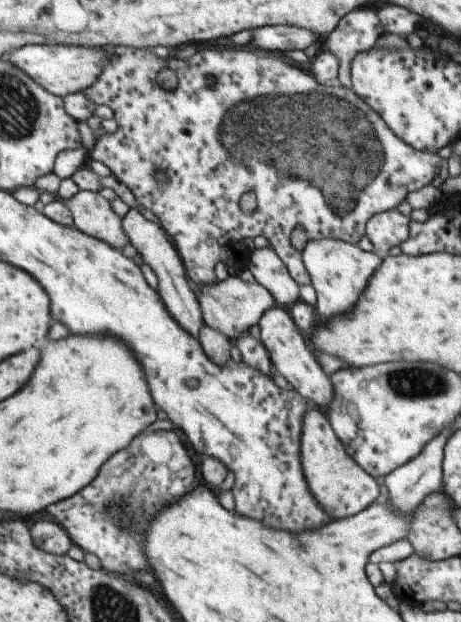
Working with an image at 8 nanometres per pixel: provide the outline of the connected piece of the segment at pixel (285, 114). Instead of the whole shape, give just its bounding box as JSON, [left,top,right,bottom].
[82,46,442,288]

